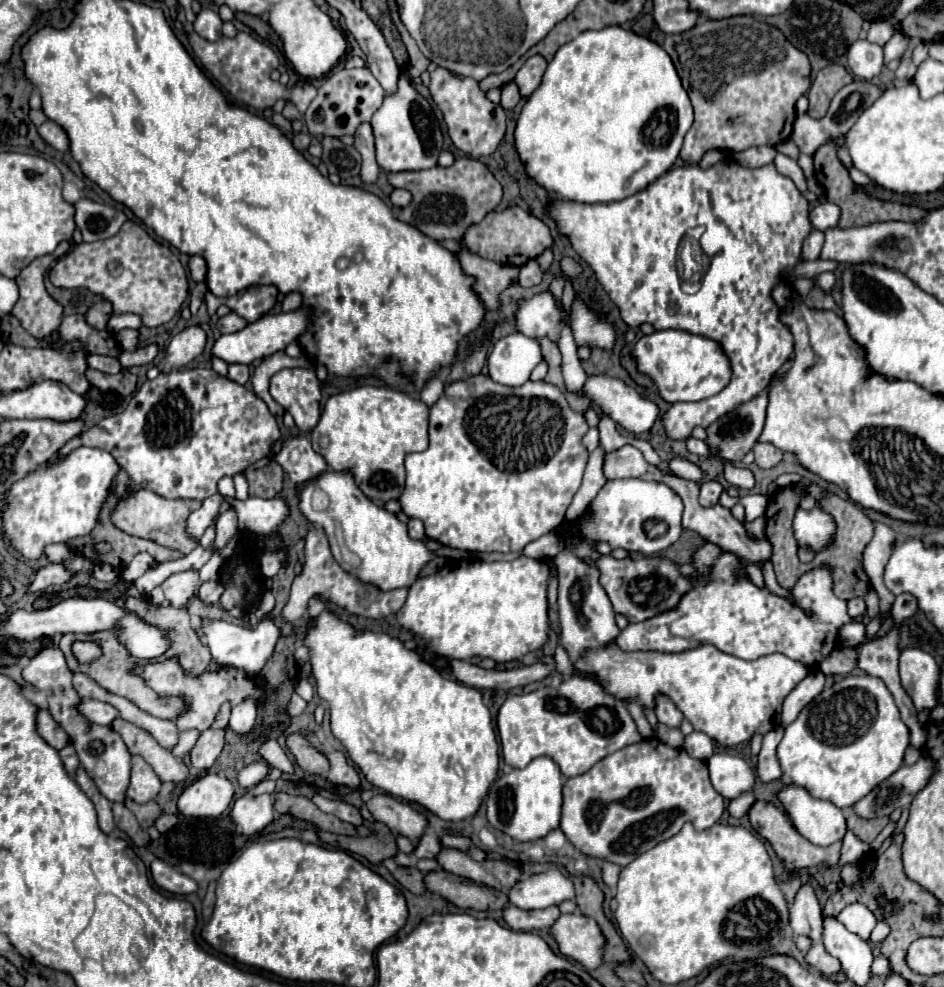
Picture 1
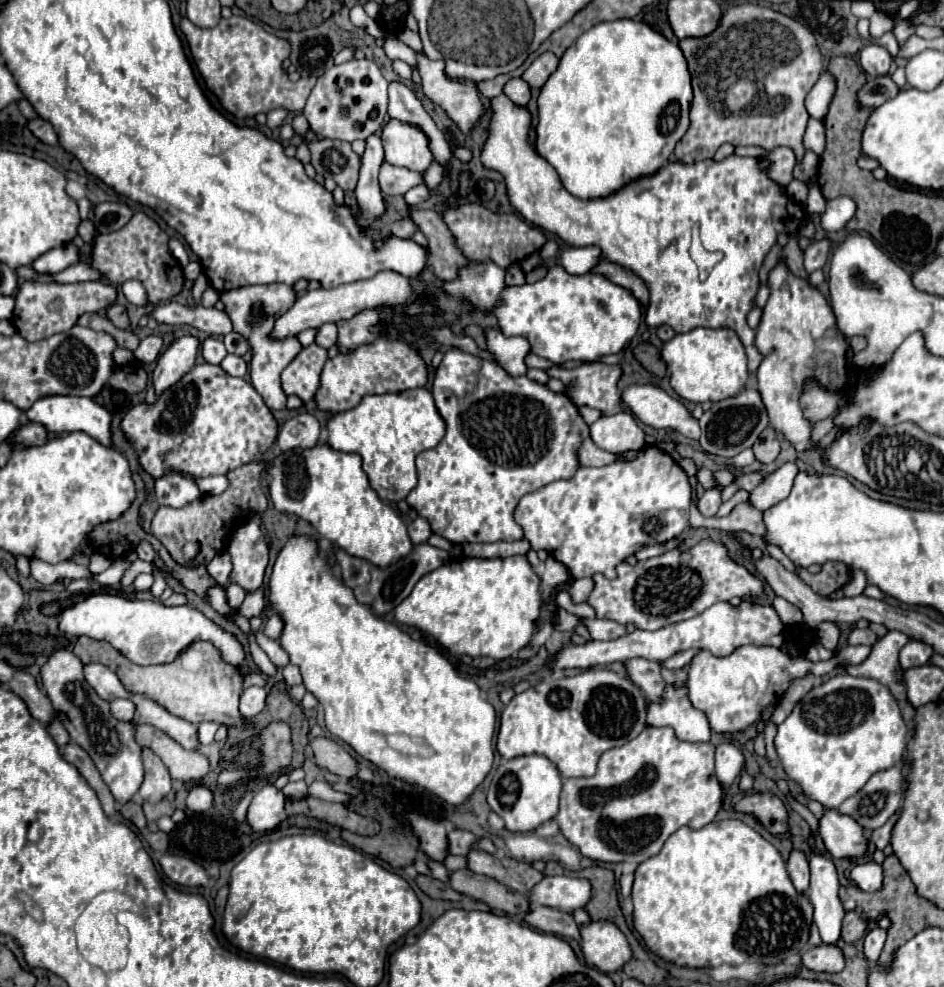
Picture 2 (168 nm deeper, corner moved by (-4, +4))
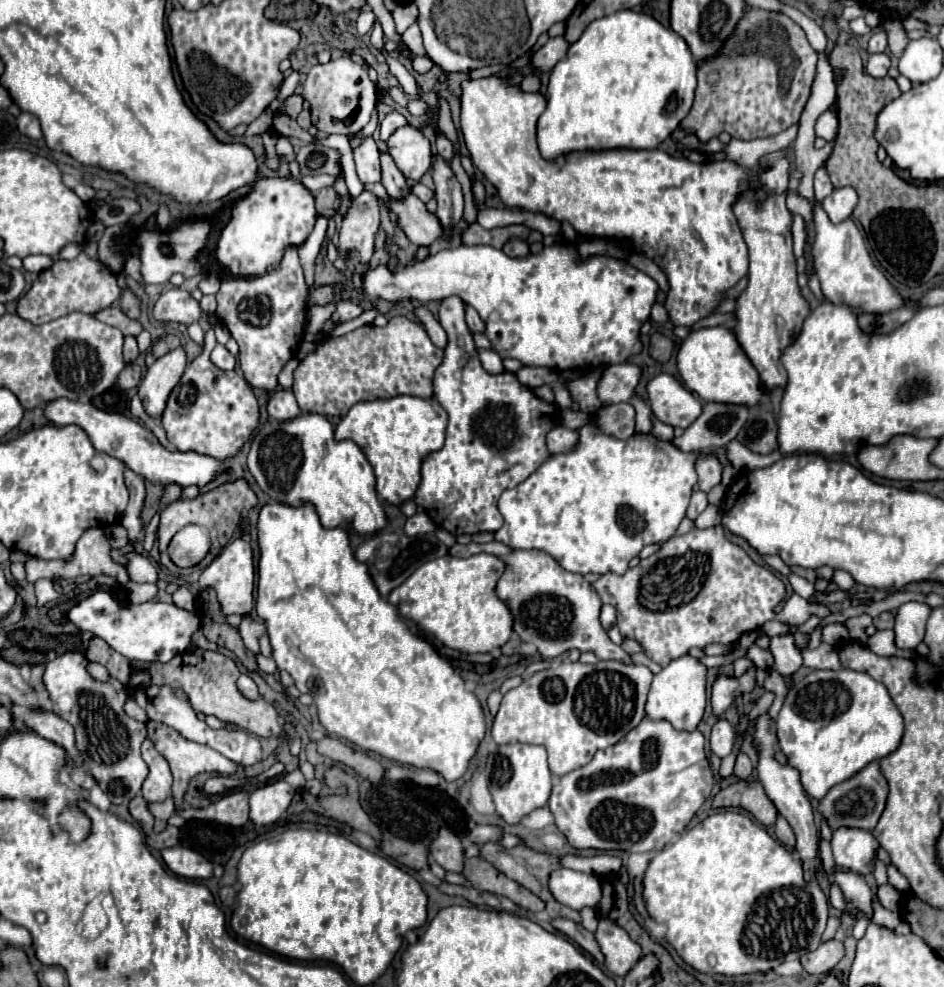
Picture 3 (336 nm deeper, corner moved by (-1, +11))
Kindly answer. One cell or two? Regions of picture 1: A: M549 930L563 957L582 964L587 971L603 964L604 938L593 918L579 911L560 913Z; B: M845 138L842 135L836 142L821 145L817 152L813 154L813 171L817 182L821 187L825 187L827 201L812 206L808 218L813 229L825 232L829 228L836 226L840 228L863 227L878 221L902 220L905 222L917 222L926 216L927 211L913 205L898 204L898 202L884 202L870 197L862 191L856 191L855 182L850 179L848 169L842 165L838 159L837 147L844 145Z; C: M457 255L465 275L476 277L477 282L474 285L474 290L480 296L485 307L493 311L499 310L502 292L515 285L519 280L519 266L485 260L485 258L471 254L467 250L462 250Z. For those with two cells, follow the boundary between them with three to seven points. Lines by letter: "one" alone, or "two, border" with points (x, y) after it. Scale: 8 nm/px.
A: one
B: two, border (827, 201), (829, 200), (834, 203), (840, 210), (837, 225)
C: one

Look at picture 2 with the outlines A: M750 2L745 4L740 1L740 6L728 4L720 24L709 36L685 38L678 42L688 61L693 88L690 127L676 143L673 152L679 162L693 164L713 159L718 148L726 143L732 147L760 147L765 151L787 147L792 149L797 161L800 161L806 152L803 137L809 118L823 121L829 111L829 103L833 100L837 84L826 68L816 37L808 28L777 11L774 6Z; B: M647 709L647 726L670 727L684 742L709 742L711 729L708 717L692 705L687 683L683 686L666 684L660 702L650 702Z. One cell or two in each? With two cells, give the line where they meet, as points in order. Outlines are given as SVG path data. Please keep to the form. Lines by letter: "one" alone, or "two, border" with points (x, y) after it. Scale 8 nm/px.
A: two, border (825, 67), (804, 99), (804, 107), (809, 117)
B: one

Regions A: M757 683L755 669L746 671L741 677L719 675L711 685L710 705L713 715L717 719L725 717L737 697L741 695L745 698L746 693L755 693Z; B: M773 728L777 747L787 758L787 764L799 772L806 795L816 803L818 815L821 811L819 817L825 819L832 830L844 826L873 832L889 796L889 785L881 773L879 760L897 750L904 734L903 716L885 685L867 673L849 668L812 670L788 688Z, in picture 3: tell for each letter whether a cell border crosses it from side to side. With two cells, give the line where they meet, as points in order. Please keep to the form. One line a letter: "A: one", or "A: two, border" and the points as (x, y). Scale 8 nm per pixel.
A: one
B: two, border (878, 760), (870, 761), (857, 772), (836, 784), (816, 803)

